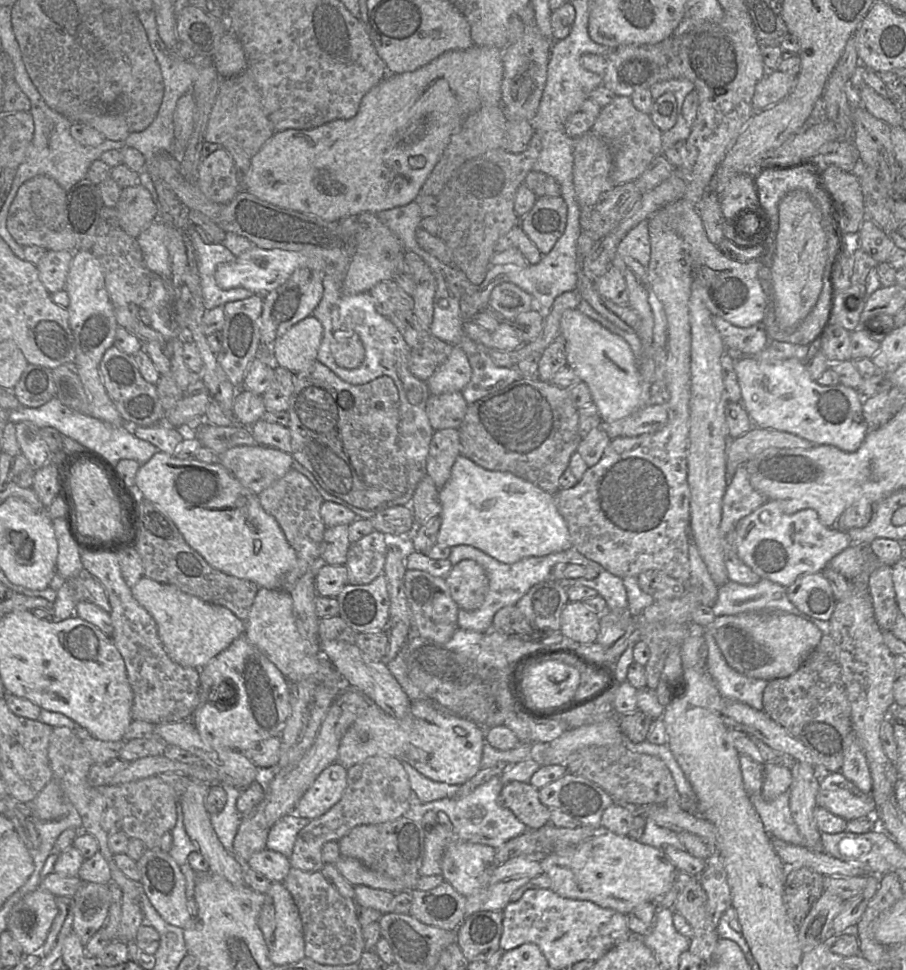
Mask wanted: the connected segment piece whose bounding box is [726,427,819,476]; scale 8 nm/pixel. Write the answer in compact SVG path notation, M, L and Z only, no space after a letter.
M753 427L730 441L726 453L726 470L728 475L732 476L741 463L747 462L768 448L813 448L816 446L819 445L789 432Z

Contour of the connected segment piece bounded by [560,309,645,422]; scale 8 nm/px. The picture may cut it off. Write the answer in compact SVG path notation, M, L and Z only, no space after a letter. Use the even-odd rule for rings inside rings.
M577 309L564 311L560 320L560 332L566 342L567 366L573 368L581 381L588 386L592 402L596 405L602 421L622 419L645 404L637 358L621 337L612 334Z

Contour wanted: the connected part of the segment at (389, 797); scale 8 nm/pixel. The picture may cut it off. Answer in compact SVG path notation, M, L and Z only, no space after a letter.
M374 756L353 765L347 771L347 786L339 800L323 815L309 820L297 834L293 851L288 858L291 868L305 872L320 871L324 866L322 847L326 842L338 842L354 827L379 824L403 817L410 808L412 793L402 762L391 756Z

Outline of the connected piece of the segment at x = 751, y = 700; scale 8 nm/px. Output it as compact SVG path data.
M704 632L704 637L707 645L706 669L722 697L763 710L763 691L769 681L746 676L730 667L723 656L719 634Z

